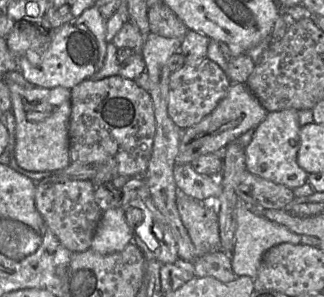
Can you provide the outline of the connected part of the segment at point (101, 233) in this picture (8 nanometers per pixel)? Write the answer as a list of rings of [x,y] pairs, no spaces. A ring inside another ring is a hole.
[[[116,207],[102,213],[89,250],[99,254],[111,254],[122,251],[132,241],[133,233],[124,211]]]

